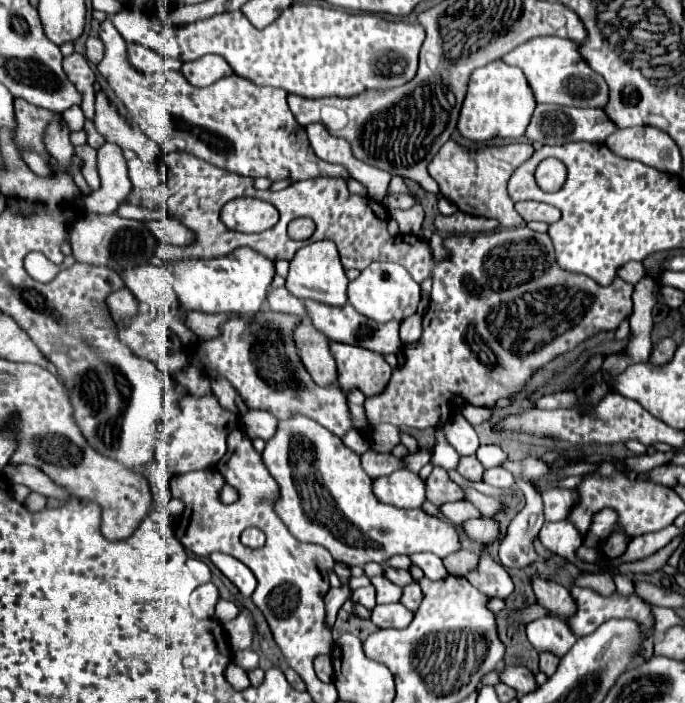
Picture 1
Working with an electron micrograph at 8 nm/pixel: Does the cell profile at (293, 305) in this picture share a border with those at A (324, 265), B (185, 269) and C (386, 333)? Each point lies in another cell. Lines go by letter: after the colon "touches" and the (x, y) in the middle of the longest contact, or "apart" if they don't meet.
A: touches (292, 294)
B: touches (266, 296)
C: touches (305, 308)

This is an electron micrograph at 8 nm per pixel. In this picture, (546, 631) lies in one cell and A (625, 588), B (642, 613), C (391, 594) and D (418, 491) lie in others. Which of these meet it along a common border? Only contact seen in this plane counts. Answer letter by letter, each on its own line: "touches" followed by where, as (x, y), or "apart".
A: apart
B: touches (571, 629)
C: apart
D: apart

